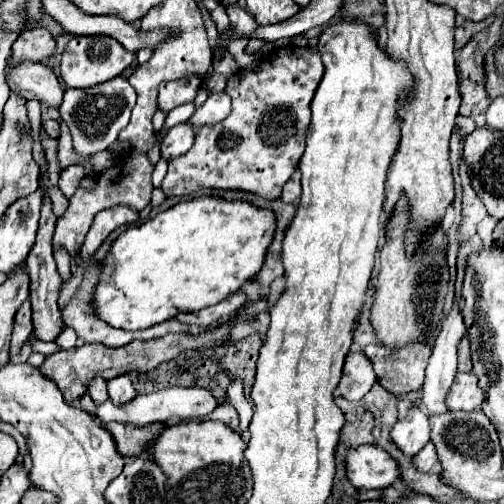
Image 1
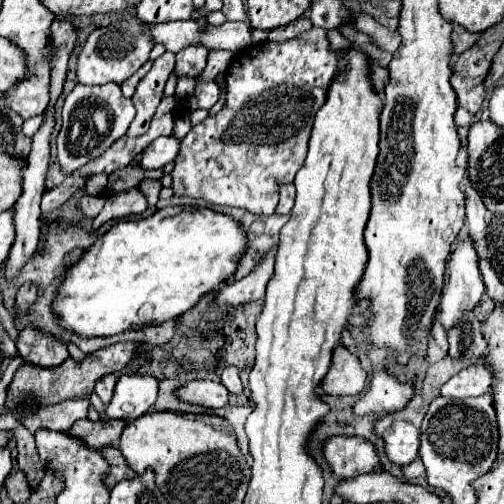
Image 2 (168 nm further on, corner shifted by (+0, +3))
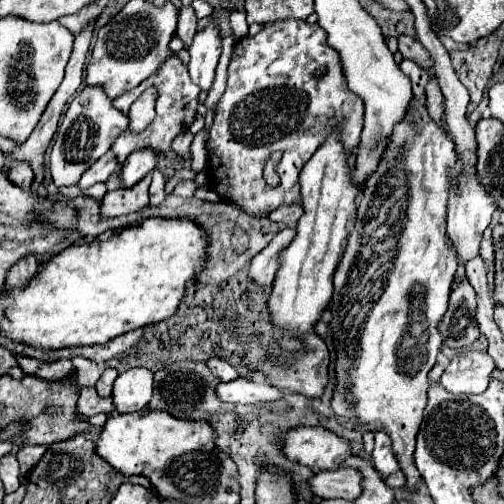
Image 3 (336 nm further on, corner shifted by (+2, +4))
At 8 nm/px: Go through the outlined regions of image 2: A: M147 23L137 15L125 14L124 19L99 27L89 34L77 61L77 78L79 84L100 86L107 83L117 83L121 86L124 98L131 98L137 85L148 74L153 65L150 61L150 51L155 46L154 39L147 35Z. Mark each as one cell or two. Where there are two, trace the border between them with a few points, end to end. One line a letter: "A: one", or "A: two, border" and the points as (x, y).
A: two, border (149, 60), (134, 74), (120, 85)

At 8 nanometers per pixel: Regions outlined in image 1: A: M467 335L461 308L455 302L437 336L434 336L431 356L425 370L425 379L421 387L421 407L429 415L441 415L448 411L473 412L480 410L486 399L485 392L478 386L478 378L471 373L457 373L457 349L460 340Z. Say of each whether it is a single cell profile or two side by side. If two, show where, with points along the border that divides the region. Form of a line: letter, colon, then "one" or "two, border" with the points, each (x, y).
A: two, border (456, 372), (446, 397), (448, 410)

